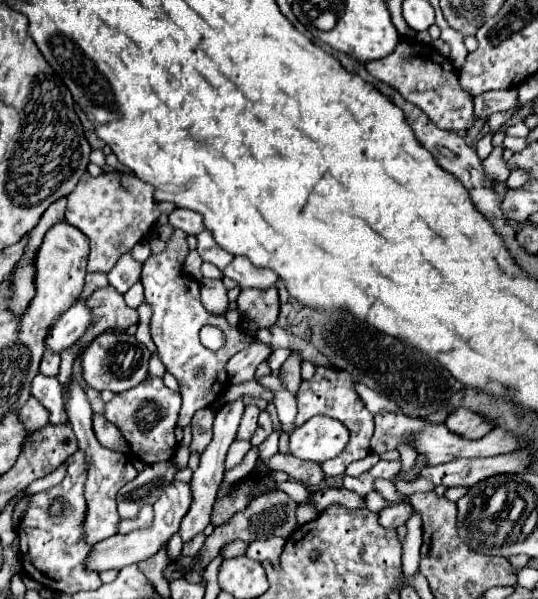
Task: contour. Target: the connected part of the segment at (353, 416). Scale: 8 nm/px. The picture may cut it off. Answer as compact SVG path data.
M317 367L313 379L301 383L301 387L299 387L299 391L297 391L296 399L297 409L299 409L295 417L296 427L300 427L301 423L305 423L315 415L323 415L341 421L341 423L349 429L349 433L351 433L351 441L349 441L345 453L337 455L337 457L331 459L331 461L321 463L321 467L323 467L323 471L325 471L327 477L343 475L349 463L353 463L353 461L357 461L357 459L363 459L363 457L367 457L367 455L371 453L369 441L371 441L371 435L373 435L373 415L367 411L367 407L363 405L363 401L361 401L359 395L355 393L355 389L353 389L353 379L351 379L345 371L335 371L335 369Z

